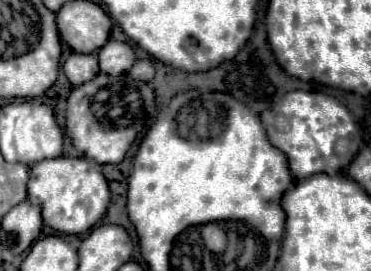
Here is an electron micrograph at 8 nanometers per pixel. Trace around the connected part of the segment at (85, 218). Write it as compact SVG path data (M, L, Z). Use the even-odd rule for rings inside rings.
M57 157L39 161L29 169L27 193L31 205L43 213L43 223L61 233L85 233L89 231L107 211L109 185L101 173L101 165L89 159Z

